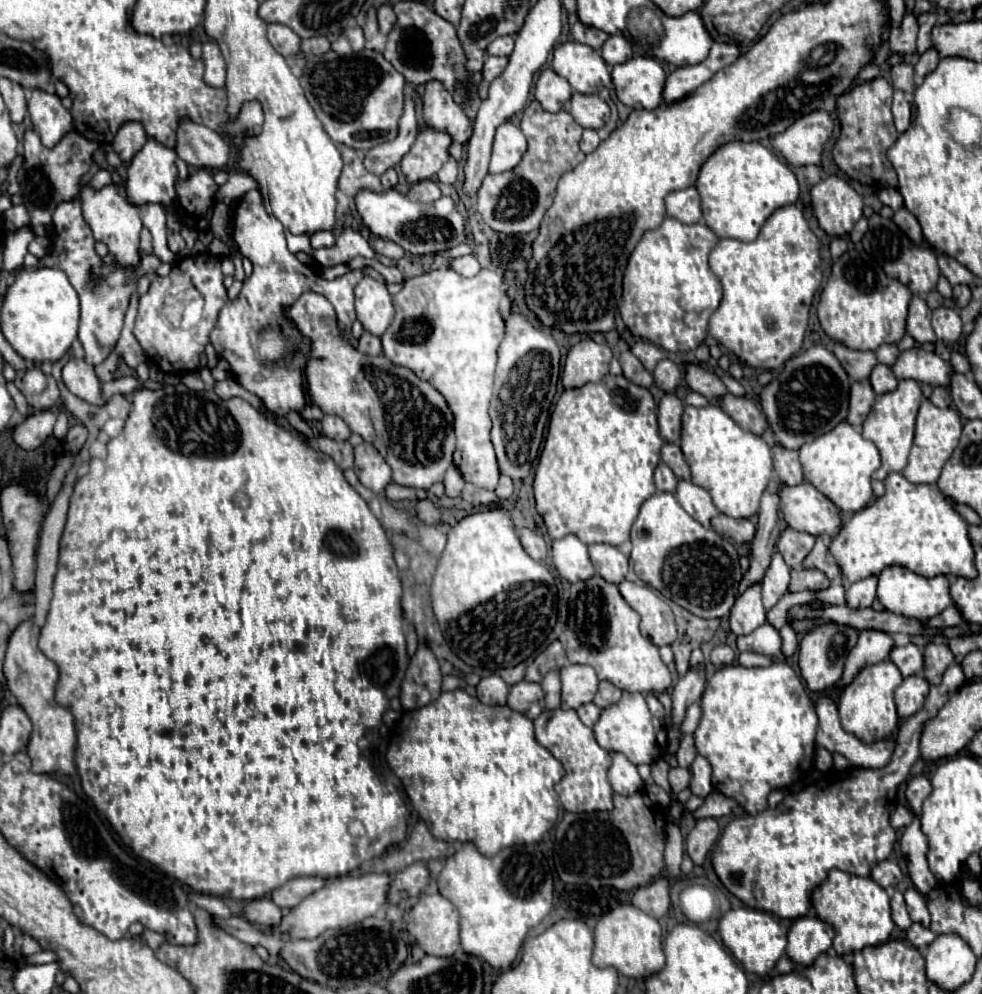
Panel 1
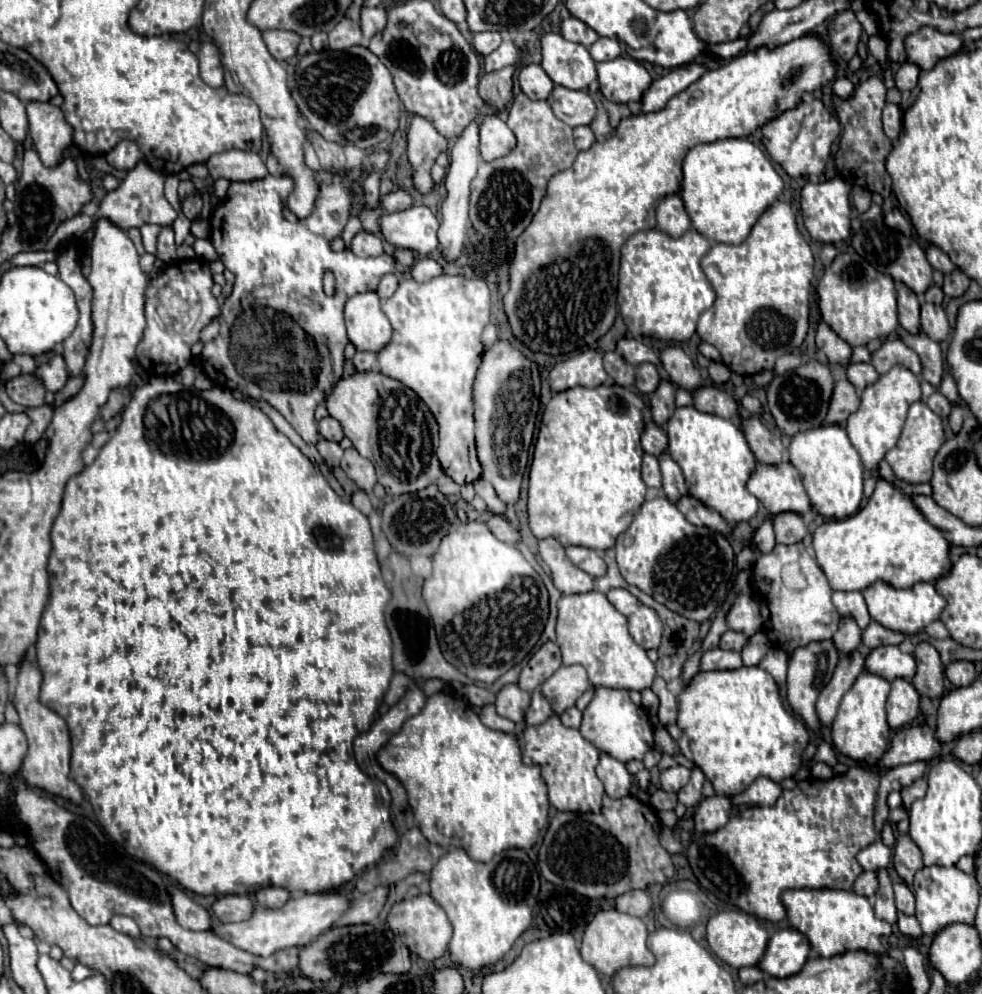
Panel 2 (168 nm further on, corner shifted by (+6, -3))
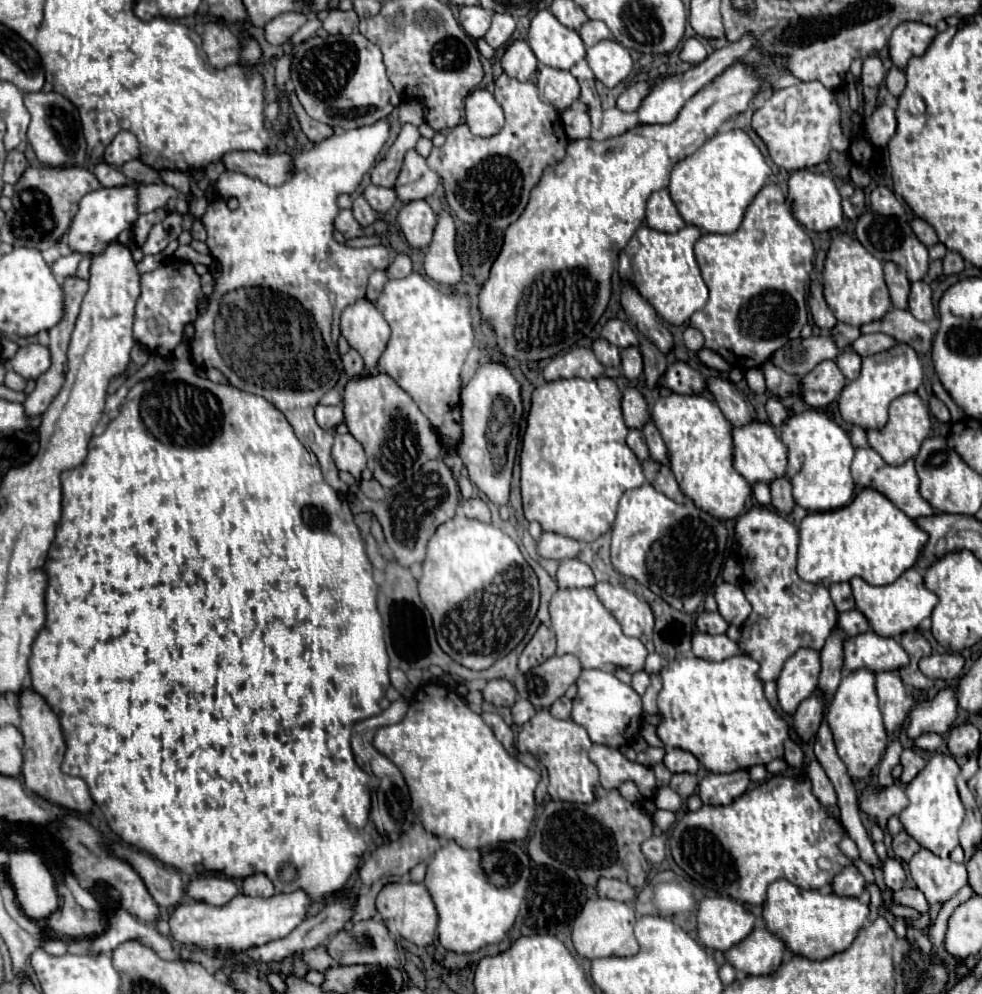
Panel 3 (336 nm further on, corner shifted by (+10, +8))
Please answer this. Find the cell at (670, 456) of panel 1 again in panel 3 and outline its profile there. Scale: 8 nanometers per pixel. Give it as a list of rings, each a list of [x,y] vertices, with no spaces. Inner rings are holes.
[[[627,387],[623,391],[621,409],[623,409],[625,425],[629,429],[641,429],[649,419],[649,407],[647,407],[643,395],[635,387]]]

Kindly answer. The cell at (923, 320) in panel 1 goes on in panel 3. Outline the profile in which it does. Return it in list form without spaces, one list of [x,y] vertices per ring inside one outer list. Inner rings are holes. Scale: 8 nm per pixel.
[[[885,263],[883,265],[883,271],[885,271],[885,283],[889,287],[889,293],[891,293],[891,301],[893,301],[893,307],[897,309],[907,309],[907,297],[909,297],[909,279],[905,275],[905,269],[899,267],[897,263]]]

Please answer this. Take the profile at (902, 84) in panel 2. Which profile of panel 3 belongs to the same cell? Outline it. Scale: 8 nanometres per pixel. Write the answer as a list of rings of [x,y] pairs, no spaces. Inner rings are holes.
[[[891,67],[889,73],[887,73],[887,79],[885,79],[885,85],[887,85],[891,95],[899,97],[903,93],[903,89],[905,89],[905,73],[895,69],[895,67]]]

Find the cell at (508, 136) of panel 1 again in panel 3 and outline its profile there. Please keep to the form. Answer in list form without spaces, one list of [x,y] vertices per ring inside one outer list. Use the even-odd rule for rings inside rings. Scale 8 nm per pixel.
[[[473,89],[465,99],[465,123],[473,135],[491,137],[505,123],[503,109],[487,89]]]

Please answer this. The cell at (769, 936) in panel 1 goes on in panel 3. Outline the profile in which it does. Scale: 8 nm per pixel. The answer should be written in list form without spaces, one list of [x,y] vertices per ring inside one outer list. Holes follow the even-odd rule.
[[[705,897],[697,907],[697,935],[705,947],[727,951],[731,945],[743,941],[755,923],[755,915],[731,897]]]

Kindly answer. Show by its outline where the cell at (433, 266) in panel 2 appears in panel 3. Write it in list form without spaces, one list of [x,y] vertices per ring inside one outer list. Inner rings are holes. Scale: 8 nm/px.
[[[397,255],[393,265],[387,267],[387,277],[389,279],[401,279],[411,273],[411,259],[407,255]]]

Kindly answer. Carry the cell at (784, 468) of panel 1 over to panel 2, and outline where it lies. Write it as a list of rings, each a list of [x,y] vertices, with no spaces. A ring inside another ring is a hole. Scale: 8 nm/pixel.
[[[749,418],[747,422],[743,422],[743,426],[745,426],[747,442],[755,458],[761,464],[781,464],[783,462],[787,448],[779,436],[771,434],[757,418]]]

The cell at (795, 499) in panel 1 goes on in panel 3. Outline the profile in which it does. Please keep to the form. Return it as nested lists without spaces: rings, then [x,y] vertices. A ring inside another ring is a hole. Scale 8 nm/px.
[[[751,421],[743,427],[733,427],[733,465],[749,481],[771,483],[777,477],[785,475],[787,469],[787,449],[781,439],[775,435],[773,427],[763,421]]]

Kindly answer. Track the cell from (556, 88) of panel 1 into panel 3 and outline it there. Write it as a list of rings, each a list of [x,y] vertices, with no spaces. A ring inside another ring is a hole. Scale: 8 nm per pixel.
[[[511,41],[501,57],[501,67],[509,77],[529,81],[537,69],[537,57],[533,55],[527,41]]]

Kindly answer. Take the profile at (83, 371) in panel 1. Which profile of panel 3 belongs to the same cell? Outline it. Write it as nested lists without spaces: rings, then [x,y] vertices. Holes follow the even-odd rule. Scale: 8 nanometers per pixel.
[[[33,343],[27,347],[21,347],[15,357],[9,361],[11,369],[15,373],[19,373],[25,379],[37,379],[41,373],[45,373],[51,365],[51,357],[49,357],[49,349]]]

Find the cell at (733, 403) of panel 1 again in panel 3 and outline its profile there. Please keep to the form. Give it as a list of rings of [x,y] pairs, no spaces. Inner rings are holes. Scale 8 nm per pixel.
[[[673,361],[663,377],[661,377],[661,385],[665,385],[667,389],[681,393],[681,395],[693,395],[693,393],[701,393],[705,389],[705,377],[691,369],[687,363],[683,361]]]

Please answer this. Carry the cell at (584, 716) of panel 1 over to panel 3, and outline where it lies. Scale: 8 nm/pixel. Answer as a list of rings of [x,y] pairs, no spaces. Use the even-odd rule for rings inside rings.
[[[559,697],[559,699],[551,705],[549,713],[551,713],[553,717],[557,717],[557,719],[569,719],[569,717],[571,717],[571,701],[569,701],[567,697]]]

